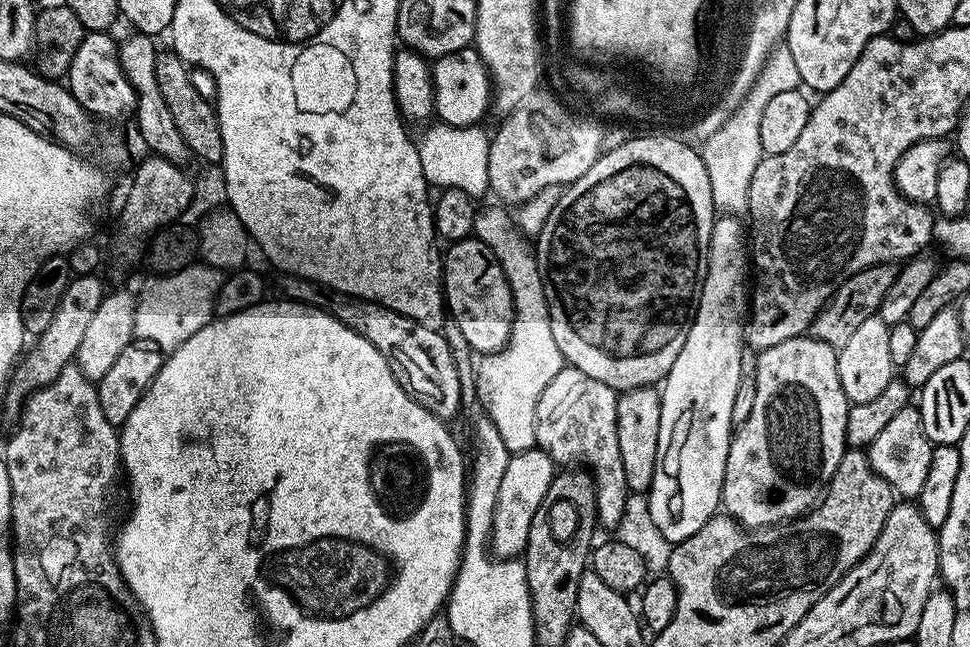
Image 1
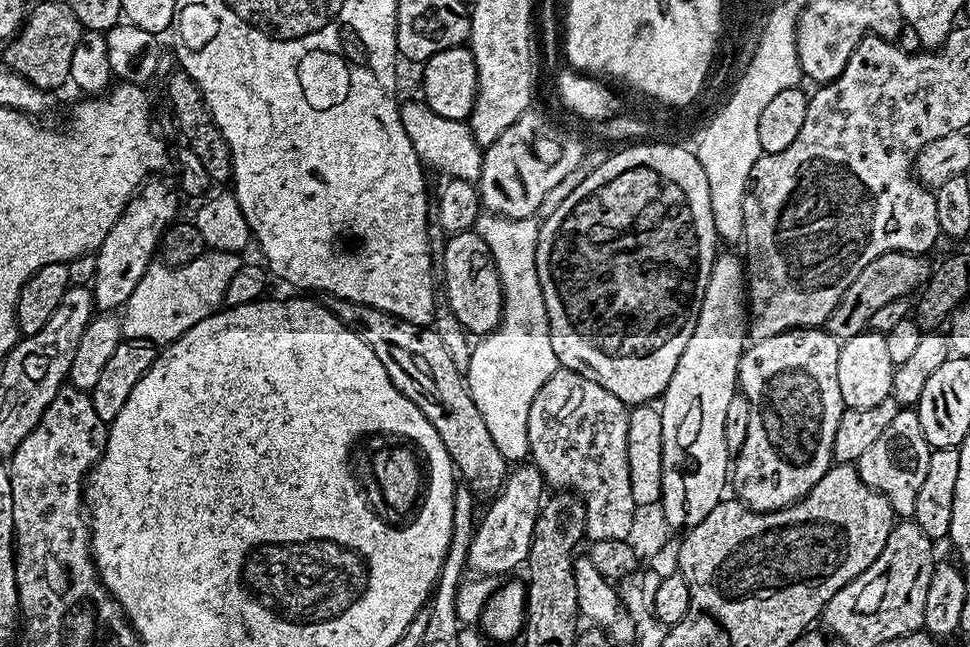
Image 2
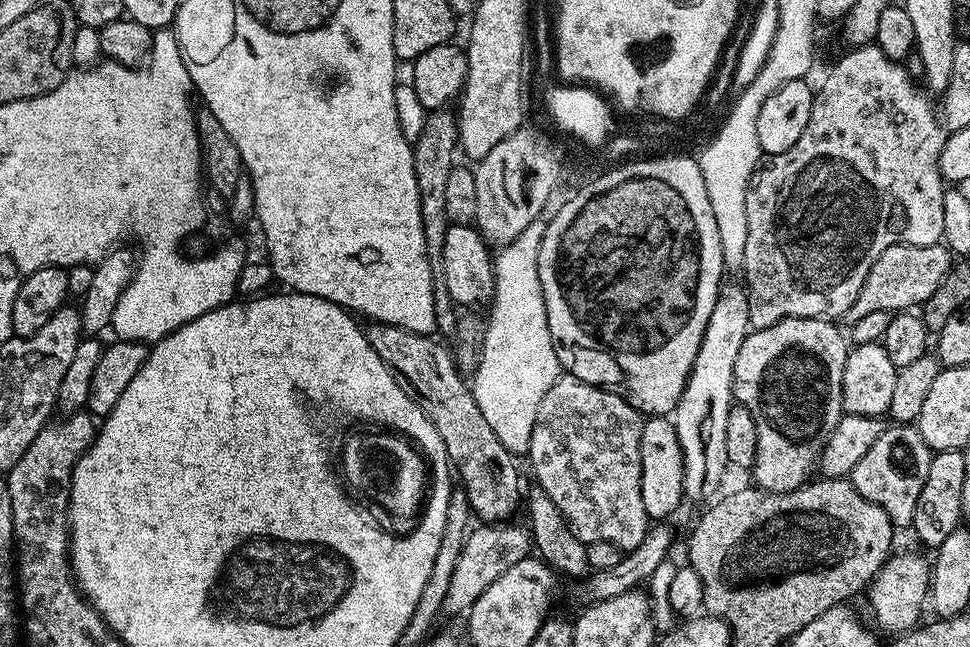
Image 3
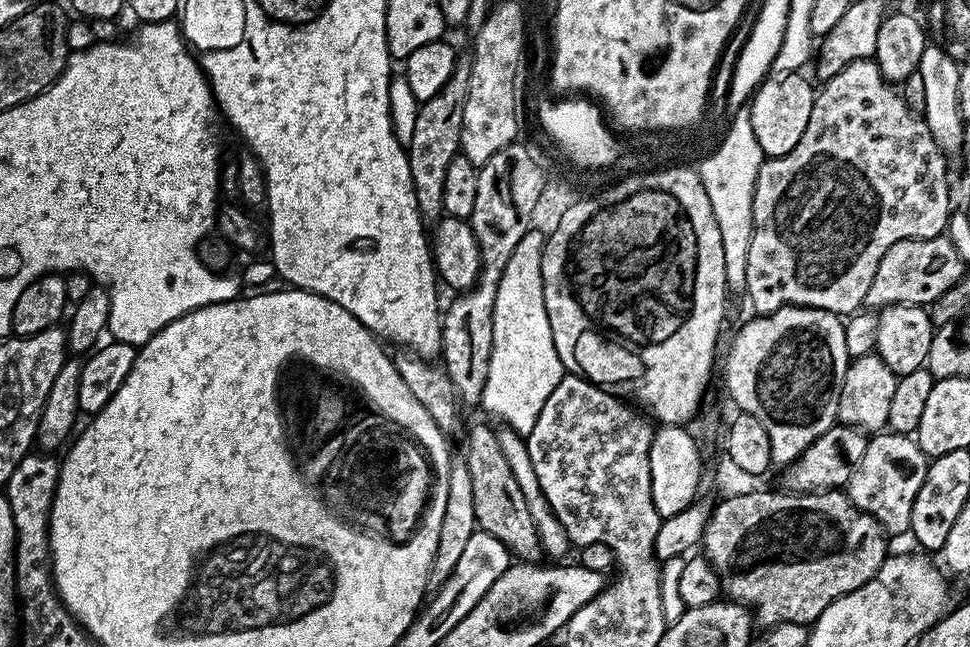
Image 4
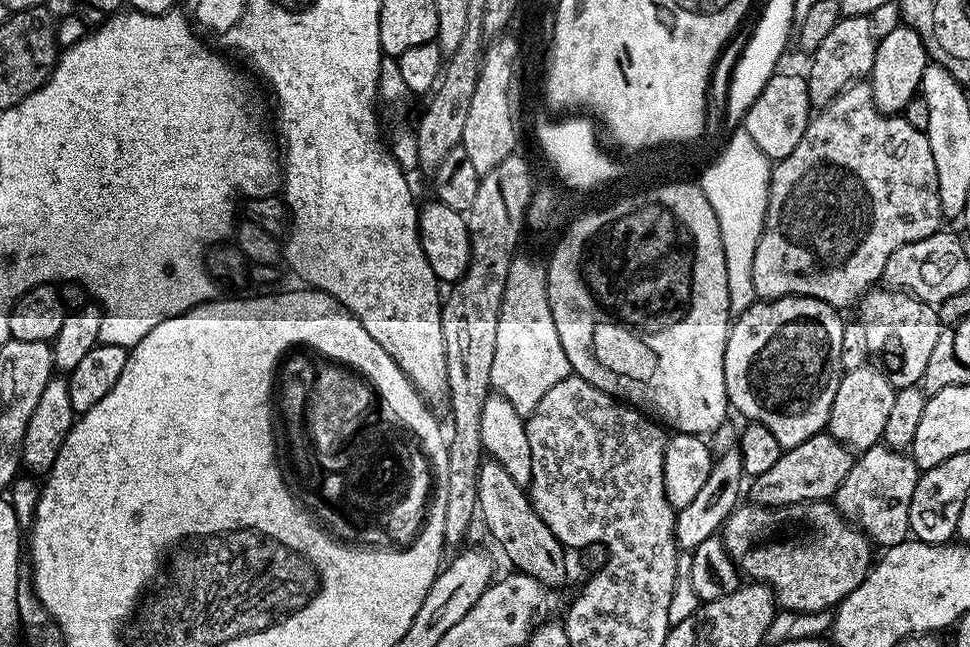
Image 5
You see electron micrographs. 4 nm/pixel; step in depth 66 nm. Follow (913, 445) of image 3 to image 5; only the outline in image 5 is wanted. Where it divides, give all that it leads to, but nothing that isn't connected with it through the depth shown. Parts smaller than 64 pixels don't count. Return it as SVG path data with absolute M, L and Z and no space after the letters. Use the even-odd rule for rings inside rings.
M881 442L865 448L853 459L846 482L836 492L834 503L851 524L855 524L873 545L881 549L893 548L909 539L910 498L914 498L914 486L921 469L907 451L888 447Z

